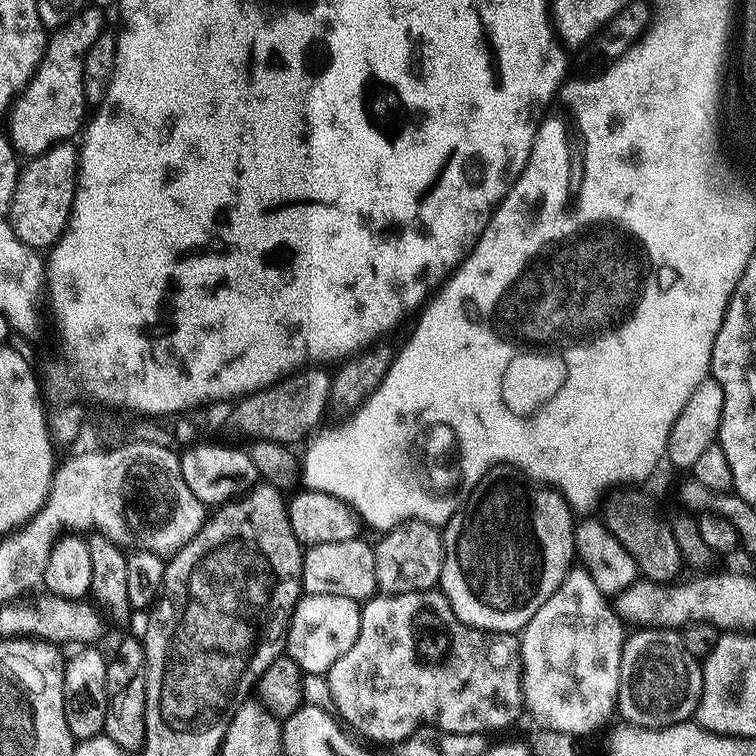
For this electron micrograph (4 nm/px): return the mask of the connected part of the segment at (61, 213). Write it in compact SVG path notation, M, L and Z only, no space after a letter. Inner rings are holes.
M72 142L55 144L40 156L31 157L19 169L12 203L6 219L14 234L33 250L48 250L59 241L60 235L72 216L72 199L76 193L76 171L80 169L80 153Z

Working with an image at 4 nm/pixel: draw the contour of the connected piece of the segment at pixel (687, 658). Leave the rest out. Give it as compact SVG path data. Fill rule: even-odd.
M641 627L625 635L622 646L620 685L616 712L621 721L638 728L668 728L693 719L700 704L704 685L704 669L686 650L684 637L671 628Z

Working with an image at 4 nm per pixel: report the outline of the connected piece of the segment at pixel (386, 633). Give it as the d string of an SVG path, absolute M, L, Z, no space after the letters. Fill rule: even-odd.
M439 590L418 591L398 593L396 595L377 594L363 601L360 610L360 629L358 630L358 638L354 642L354 646L350 646L350 650L346 650L346 654L342 654L342 658L338 658L338 662L334 662L334 666L330 666L330 670L326 673L327 684L329 686L329 694L331 698L331 707L334 709L335 715L357 737L363 738L365 741L377 740L380 744L389 744L395 746L401 744L408 736L408 680L412 680L412 664L416 664L416 644L420 644L420 648L424 648L424 658L438 658L438 660L448 660L448 658L456 658L454 656L454 642L456 644L466 644L466 652L468 652L468 668L464 668L462 672L468 670L468 678L454 678L450 674L442 674L444 678L440 682L432 682L430 688L442 688L448 690L448 694L444 694L444 700L436 700L438 702L438 712L434 716L430 716L430 726L435 726L443 730L443 732L479 732L485 733L486 728L504 728L507 724L512 724L519 718L520 712L525 711L524 707L524 691L520 685L520 636L511 632L484 632L481 628L475 628L469 624L463 624L458 617L454 617L454 624L448 624L448 612L452 609L450 602ZM440 624L448 624L454 628L448 628L448 644L444 644L444 648L436 648L436 644L440 644L440 636L426 636L430 632L438 632L444 626Z

